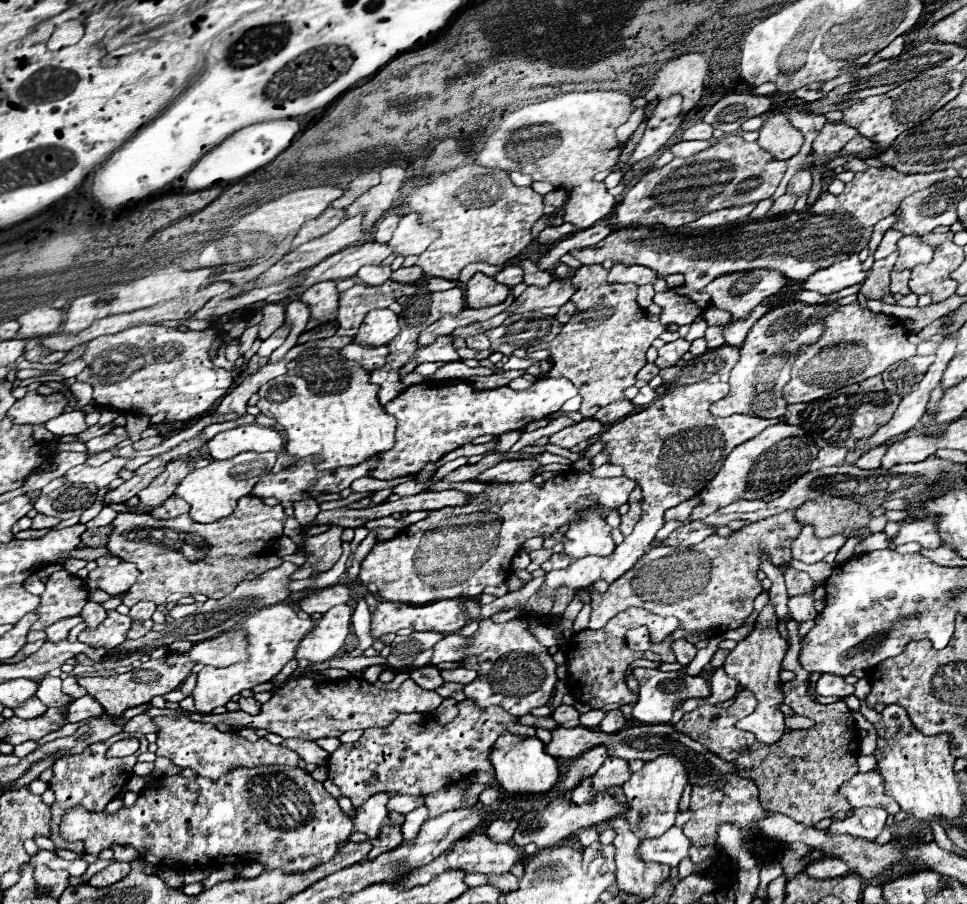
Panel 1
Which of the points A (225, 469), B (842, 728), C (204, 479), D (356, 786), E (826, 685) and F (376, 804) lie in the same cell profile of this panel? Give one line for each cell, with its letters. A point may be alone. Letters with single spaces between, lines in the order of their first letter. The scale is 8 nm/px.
A C
B
D
E
F

